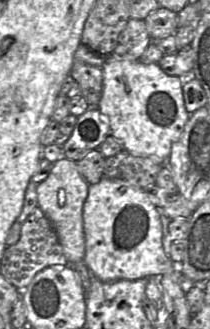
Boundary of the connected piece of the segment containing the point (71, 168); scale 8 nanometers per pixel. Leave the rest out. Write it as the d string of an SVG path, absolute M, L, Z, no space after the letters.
M66 157L54 162L48 177L37 184L38 206L52 223L69 264L84 262L83 206L88 192L89 184L79 172L77 162Z

